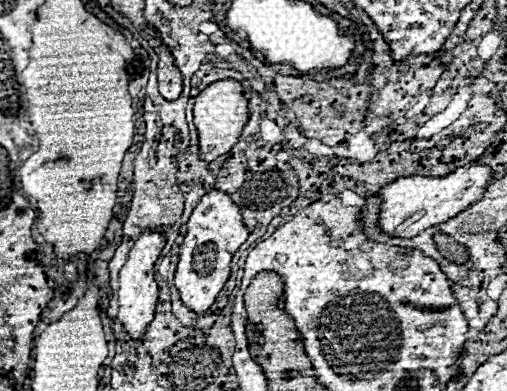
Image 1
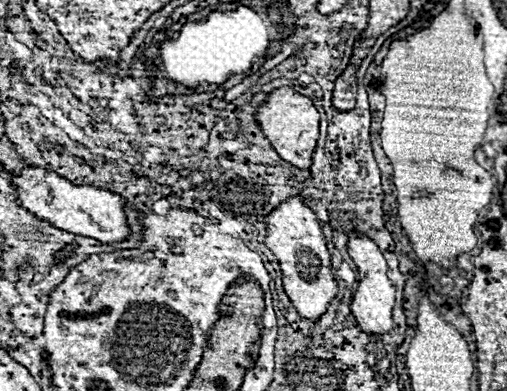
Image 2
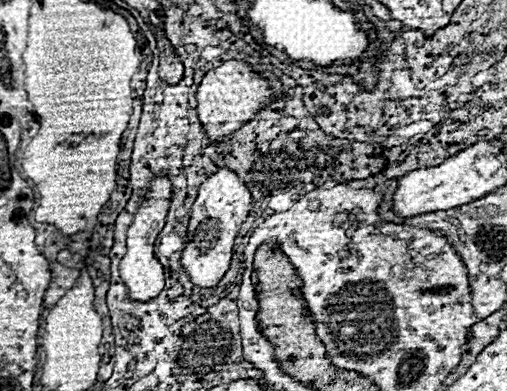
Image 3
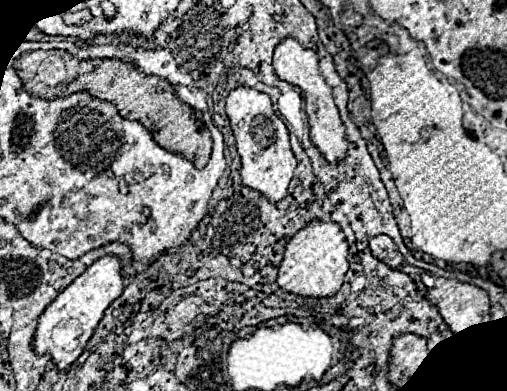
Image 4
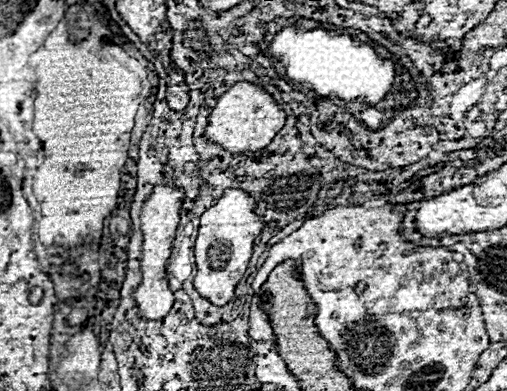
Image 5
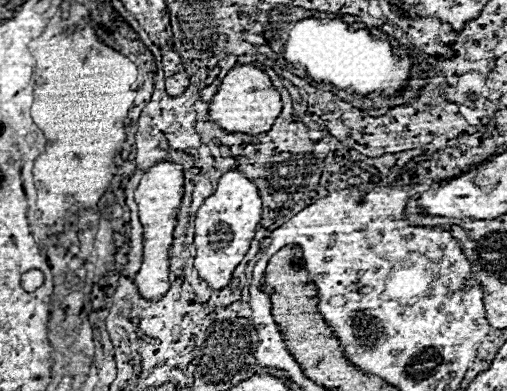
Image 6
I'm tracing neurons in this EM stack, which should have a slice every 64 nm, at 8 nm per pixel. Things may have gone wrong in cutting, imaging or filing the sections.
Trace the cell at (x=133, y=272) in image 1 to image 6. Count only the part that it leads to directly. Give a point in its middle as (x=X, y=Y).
(x=160, y=193)

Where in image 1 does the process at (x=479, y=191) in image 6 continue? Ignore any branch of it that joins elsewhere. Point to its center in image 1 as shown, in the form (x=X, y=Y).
(x=439, y=199)

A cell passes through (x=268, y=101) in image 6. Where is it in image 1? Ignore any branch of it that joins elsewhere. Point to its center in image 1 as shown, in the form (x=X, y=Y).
(x=221, y=111)

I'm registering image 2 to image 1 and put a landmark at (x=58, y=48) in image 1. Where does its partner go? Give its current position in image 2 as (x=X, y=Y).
(x=457, y=61)

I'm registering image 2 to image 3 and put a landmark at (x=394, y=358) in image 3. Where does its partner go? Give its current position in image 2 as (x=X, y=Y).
(x=117, y=381)

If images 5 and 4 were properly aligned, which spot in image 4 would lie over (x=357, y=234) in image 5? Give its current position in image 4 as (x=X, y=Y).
(x=156, y=229)

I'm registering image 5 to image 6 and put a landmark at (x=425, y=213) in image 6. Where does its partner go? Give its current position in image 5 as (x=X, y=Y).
(x=428, y=227)

